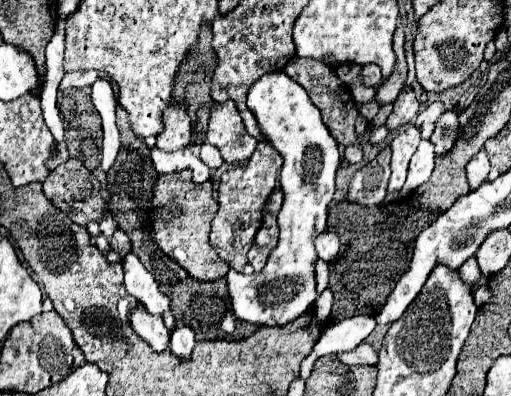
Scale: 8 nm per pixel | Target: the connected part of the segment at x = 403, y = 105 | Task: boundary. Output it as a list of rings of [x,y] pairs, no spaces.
[[[403,86],[397,100],[393,102],[393,112],[389,114],[385,126],[389,128],[389,132],[395,132],[397,128],[411,124],[417,112],[419,112],[419,98],[415,96],[411,86]]]

